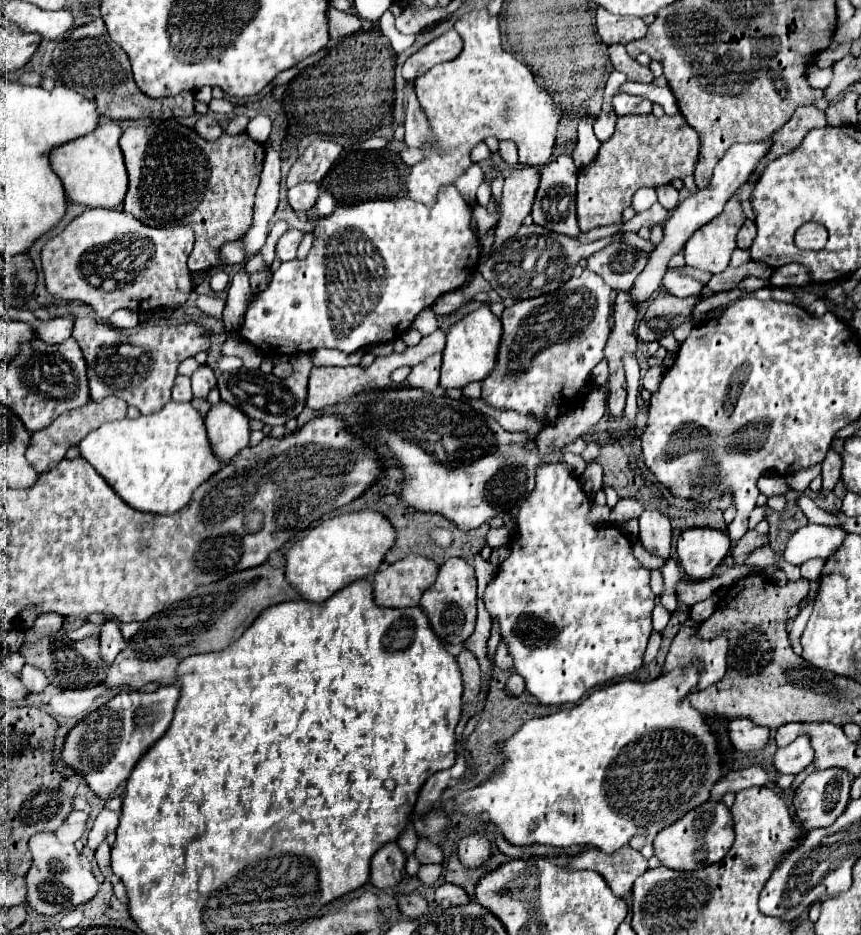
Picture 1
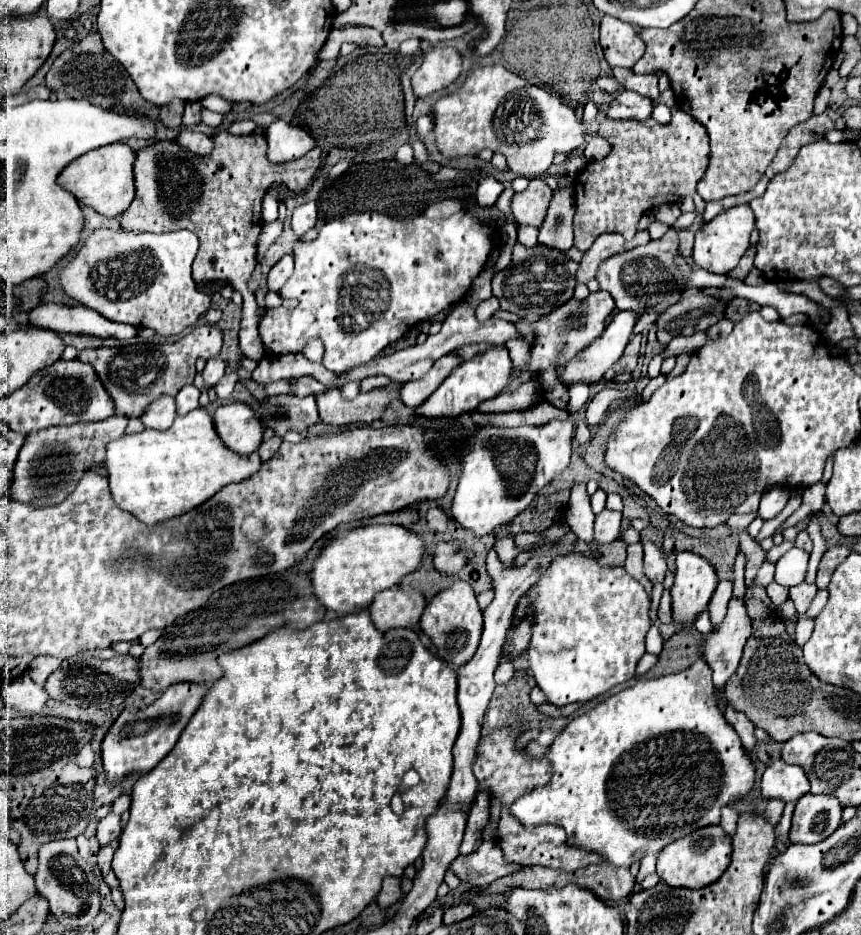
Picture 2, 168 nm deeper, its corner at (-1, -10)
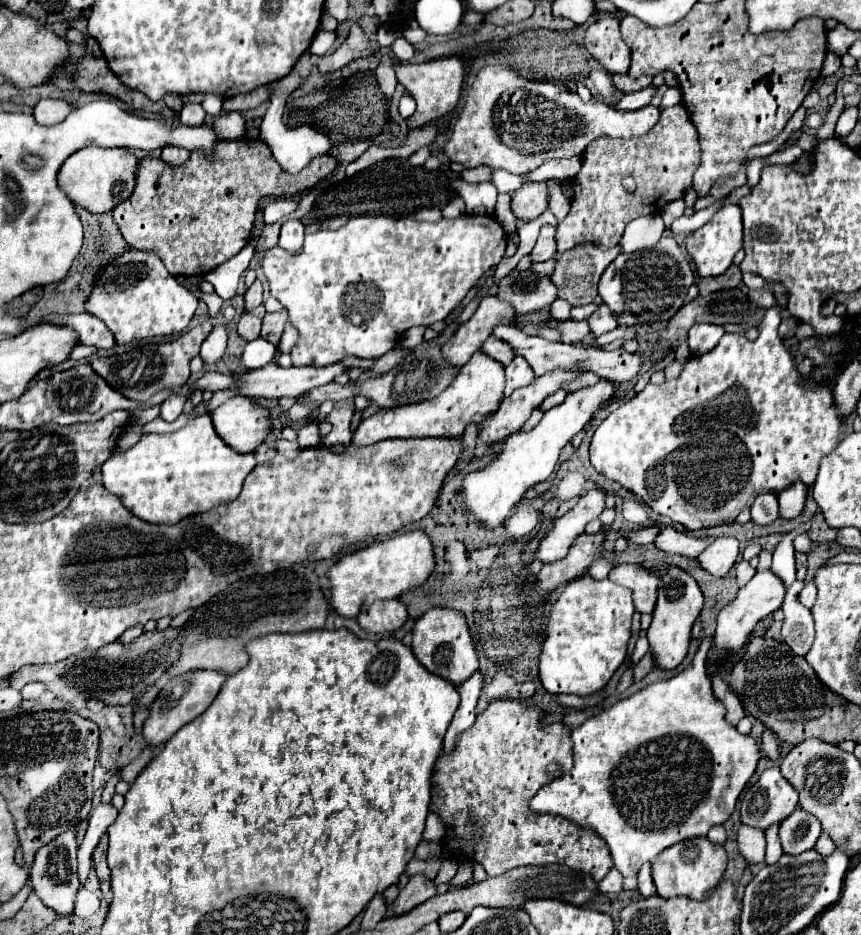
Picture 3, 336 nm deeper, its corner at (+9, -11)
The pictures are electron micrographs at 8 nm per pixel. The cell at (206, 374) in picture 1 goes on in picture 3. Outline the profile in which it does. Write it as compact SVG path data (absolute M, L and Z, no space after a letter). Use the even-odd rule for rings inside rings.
M224 324L214 326L214 328L212 328L212 332L208 334L208 338L202 342L200 358L204 360L204 364L216 364L216 362L224 356L226 340L228 340L226 326L224 326Z

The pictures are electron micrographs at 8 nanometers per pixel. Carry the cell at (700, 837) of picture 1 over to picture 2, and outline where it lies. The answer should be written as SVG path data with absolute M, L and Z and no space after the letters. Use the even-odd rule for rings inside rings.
M708 825L692 831L690 835L676 839L658 853L656 873L670 887L688 887L700 889L716 881L728 867L732 855L732 839L720 825Z

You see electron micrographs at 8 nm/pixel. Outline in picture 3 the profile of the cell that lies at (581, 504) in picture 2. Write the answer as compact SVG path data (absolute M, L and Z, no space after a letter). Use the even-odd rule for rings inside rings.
M596 556L596 560L592 562L588 574L590 574L592 578L596 578L596 580L602 580L602 578L606 578L606 576L610 574L610 570L612 570L612 566L610 566L606 560L602 560L600 556Z

